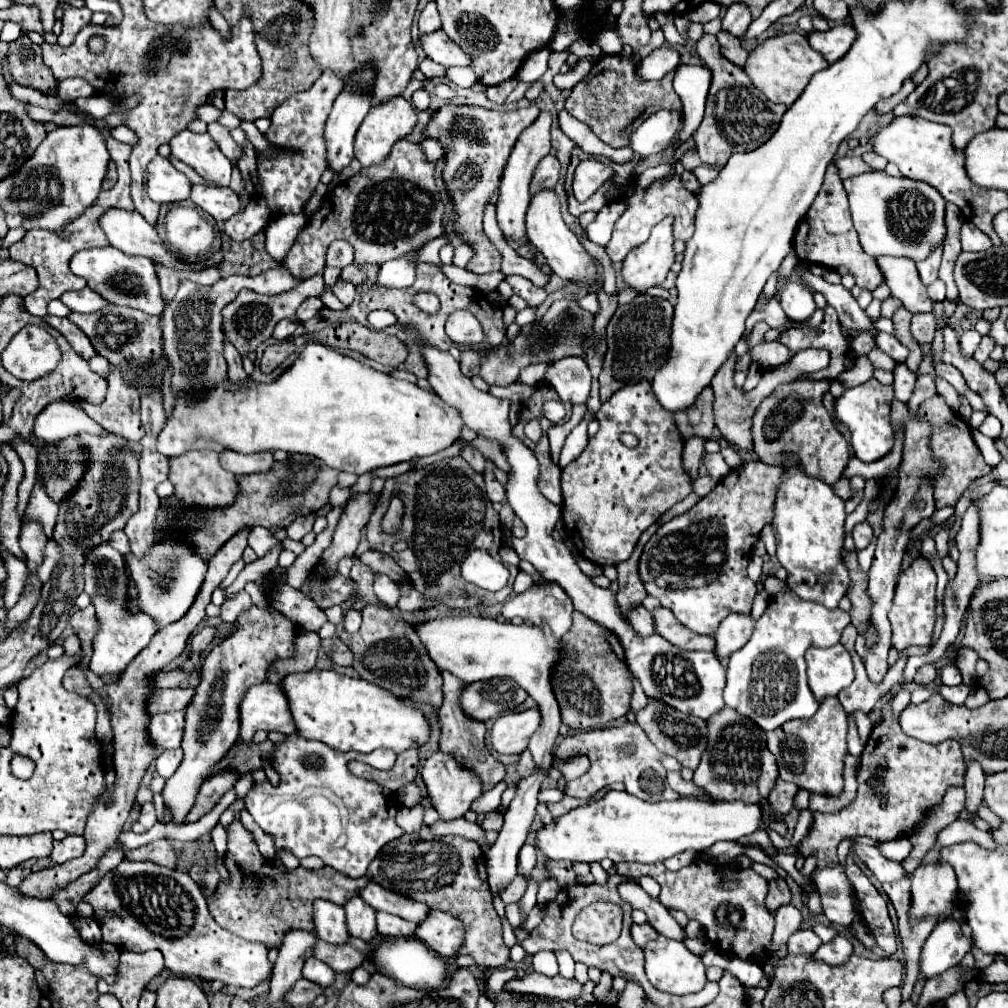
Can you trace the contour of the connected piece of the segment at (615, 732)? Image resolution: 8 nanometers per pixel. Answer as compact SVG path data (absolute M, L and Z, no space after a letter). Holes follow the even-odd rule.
M625 721L623 725L617 727L607 727L607 729L589 729L589 731L575 731L573 735L563 737L557 747L555 747L555 757L565 759L567 755L575 753L585 753L591 761L591 767L585 775L567 781L565 785L565 795L571 797L581 797L589 799L595 791L619 781L625 785L625 791L645 799L645 801L665 801L665 799L679 799L679 793L675 793L669 783L667 783L667 771L661 765L661 753L645 735L645 731L631 721ZM623 747L633 747L633 753L625 753Z

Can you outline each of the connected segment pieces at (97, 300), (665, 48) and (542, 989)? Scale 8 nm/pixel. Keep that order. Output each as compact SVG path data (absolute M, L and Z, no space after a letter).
M89 287L79 289L79 291L67 291L65 295L59 297L71 311L79 311L79 313L91 313L91 311L99 311L107 305L107 301L99 295L95 295L95 291L91 291Z
M661 45L659 49L653 49L643 61L641 61L641 75L643 79L663 79L669 71L673 71L679 65L679 51L675 45Z
M527 973L523 979L511 979L503 987L509 993L521 995L537 995L557 1001L573 1001L583 993L583 985L577 979L565 979L561 975L547 977L541 973Z

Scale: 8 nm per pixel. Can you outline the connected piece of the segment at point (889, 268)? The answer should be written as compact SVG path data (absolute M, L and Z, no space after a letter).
M879 255L875 257L885 283L891 289L891 295L903 301L903 307L911 313L931 311L931 299L927 297L927 289L919 279L915 261L909 257L891 257Z

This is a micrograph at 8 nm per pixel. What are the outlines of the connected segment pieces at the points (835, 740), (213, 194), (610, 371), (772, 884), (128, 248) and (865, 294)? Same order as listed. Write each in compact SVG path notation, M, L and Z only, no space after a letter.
M837 697L821 701L819 711L811 719L795 719L779 727L779 731L767 733L767 747L773 751L777 759L779 775L783 781L795 783L799 789L819 793L825 797L837 797L843 791L843 763L847 755L847 713Z
M193 185L191 201L205 213L209 213L215 221L227 221L229 217L239 213L239 197L233 193L231 187Z
M637 295L629 305L617 307L617 311L609 321L607 353L603 357L603 369L599 375L601 401L607 401L621 387L635 385L643 379L653 381L655 373L663 367L669 355L671 321L673 321L671 301L653 295Z
M777 877L777 879L769 881L769 893L767 893L765 903L767 903L767 909L771 913L775 913L775 909L779 909L781 905L791 903L791 893L789 893L787 881L783 877Z
M107 209L107 211L99 217L99 225L101 225L101 229L105 231L109 243L111 243L113 247L121 249L121 251L127 253L127 255L141 255L141 257L147 257L147 259L159 261L159 263L163 263L163 265L167 265L167 267L175 267L175 269L203 269L203 267L219 267L219 265L223 263L221 253L215 253L215 255L211 257L211 261L207 261L207 263L203 263L203 265L199 265L199 263L197 263L197 265L189 265L189 263L183 263L183 261L175 259L175 257L163 247L161 239L157 237L155 227L149 225L149 223L143 219L143 215L141 215L139 211Z
M853 285L853 289L851 289L851 293L853 293L853 297L857 299L857 303L859 303L859 307L861 309L867 309L867 305L871 303L871 291L867 291L867 289L861 289L861 287L857 287L857 285Z

